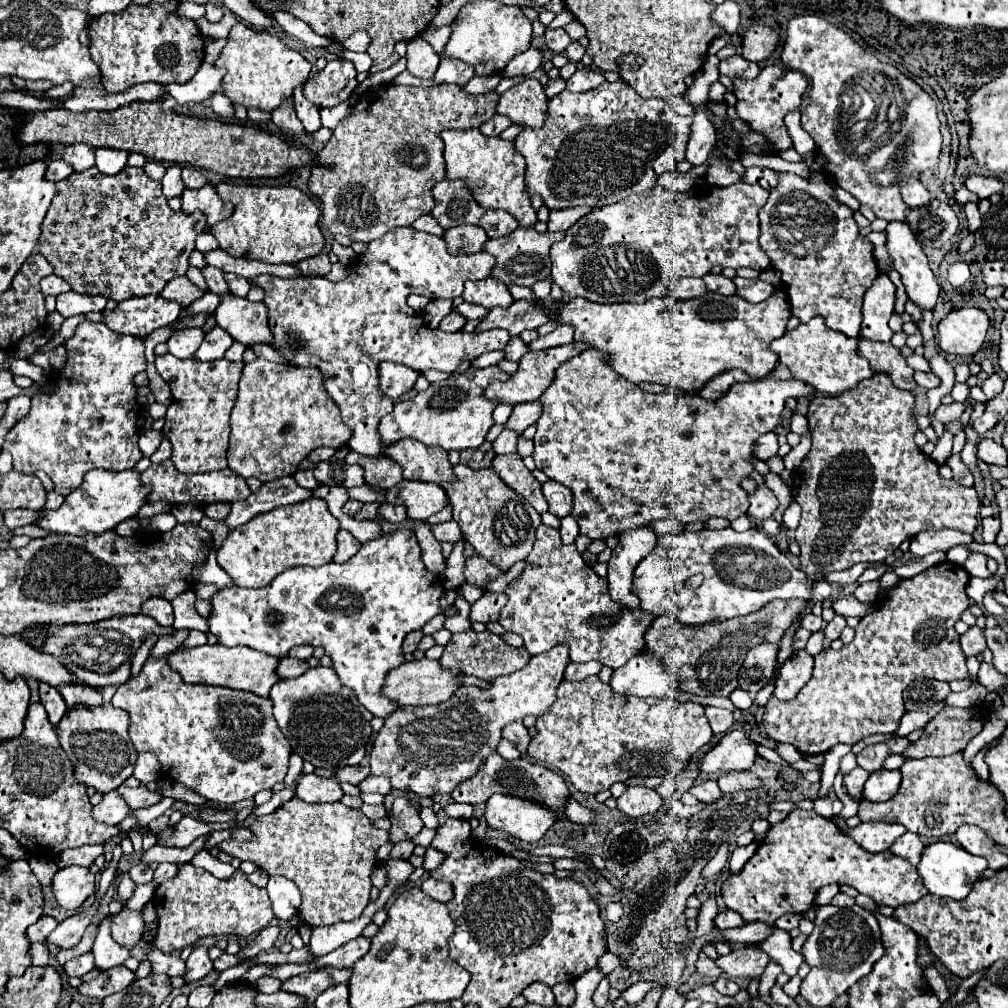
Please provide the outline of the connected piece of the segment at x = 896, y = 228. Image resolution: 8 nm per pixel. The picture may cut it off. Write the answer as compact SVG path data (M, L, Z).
M889 222L887 224L887 248L889 256L895 262L895 270L901 274L901 282L905 284L905 292L913 304L919 306L919 310L933 310L939 298L939 284L935 280L935 274L929 268L925 252L919 248L915 234L905 222Z

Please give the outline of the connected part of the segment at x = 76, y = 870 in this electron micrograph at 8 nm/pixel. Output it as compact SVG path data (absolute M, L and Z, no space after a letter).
M83 866L61 868L53 878L57 902L67 910L77 910L95 892L95 874Z

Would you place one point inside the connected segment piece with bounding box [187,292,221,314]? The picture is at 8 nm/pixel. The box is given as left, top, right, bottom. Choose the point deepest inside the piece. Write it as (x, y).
(208, 303)

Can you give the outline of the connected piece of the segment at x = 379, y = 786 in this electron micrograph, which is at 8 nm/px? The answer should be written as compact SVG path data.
M369 776L359 784L361 792L379 792L379 794L389 794L391 792L391 782L385 776Z

